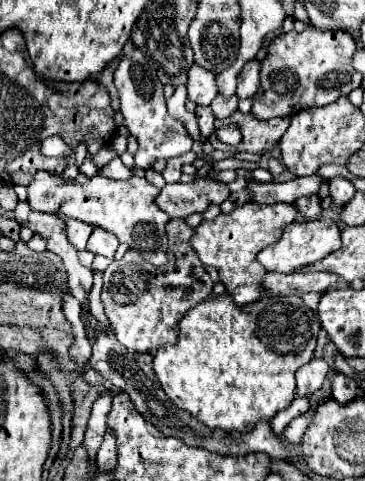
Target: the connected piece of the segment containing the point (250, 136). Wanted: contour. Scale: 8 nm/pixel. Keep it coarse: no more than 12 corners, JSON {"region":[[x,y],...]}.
{"region":[[236,111],[216,129],[236,125],[236,147],[212,143],[216,151],[268,153],[288,129],[288,119],[260,121]]}

